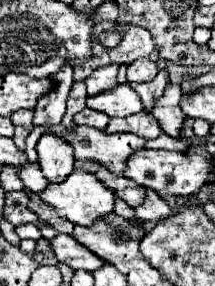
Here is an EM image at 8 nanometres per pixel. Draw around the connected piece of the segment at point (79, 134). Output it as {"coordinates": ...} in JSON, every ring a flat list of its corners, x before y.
{"coordinates":[[57,125,51,129,51,133,63,137,73,147,77,161,97,161,117,175,123,175,125,171,125,157,129,157,145,145,145,139,133,133,107,135,105,131,93,127,65,129]]}

